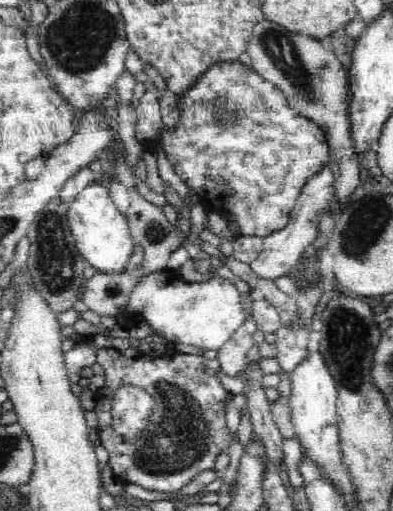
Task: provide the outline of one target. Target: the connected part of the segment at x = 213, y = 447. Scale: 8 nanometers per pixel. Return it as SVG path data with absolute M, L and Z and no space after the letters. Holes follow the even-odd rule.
M103 347L97 350L96 362L104 369L105 382L100 388L100 394L104 398L95 406L95 413L98 417L97 433L99 440L108 451L110 465L114 477L127 484L136 484L146 490L154 492L176 492L180 486L184 486L188 480L196 477L202 470L214 470L214 462L218 454L228 448L230 442L230 431L226 428L226 404L224 404L224 386L218 377L212 378L204 370L207 361L202 355L185 354L171 351L148 352L141 356L127 358L120 351L113 347ZM126 383L143 388L146 392L155 397L156 402L162 404L162 414L151 416L151 422L143 435L134 443L126 443L122 436L116 434L111 425L111 405L110 400L115 395L119 386Z

